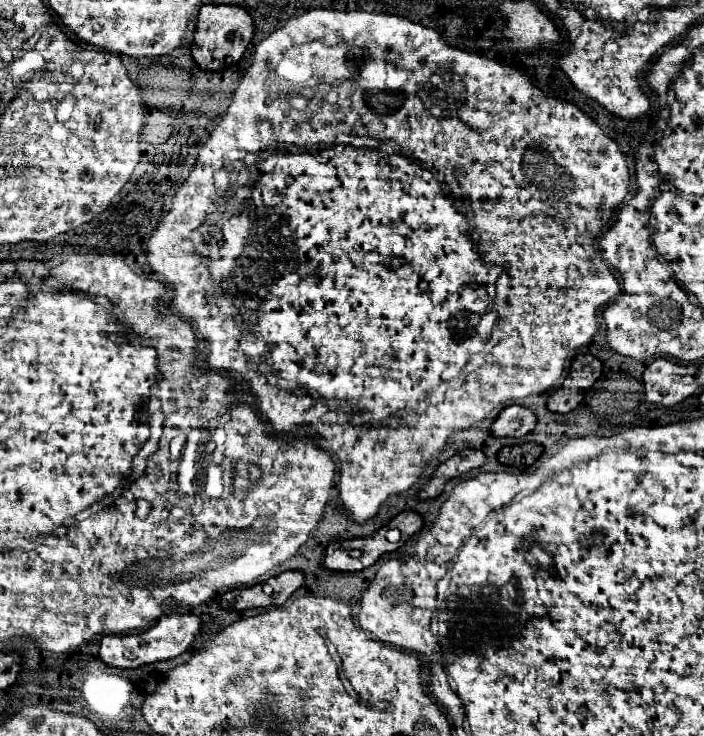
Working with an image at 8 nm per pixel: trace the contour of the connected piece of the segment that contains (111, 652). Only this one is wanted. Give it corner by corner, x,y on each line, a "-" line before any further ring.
193,613
163,615
157,621
157,625
153,625
145,633
135,633
135,635
105,635
101,639
99,655
101,655
101,659
107,665
121,667
121,669
135,669
135,667
141,667
141,665
147,665
147,663
173,659
173,657
181,655
185,649
191,647
191,643
195,641
195,637
201,631
201,625
203,625
203,621
197,615
193,615

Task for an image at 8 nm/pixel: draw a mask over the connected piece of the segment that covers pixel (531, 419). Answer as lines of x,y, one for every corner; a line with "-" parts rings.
511,405
501,411
497,421
491,425
495,437
523,437
537,425
537,415
521,405

